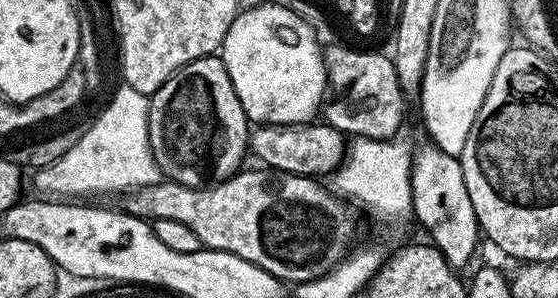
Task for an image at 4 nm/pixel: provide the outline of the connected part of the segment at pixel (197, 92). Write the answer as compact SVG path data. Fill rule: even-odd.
M218 54L206 55L193 61L171 76L151 96L147 104L149 117L149 145L160 172L170 182L186 187L206 187L223 183L244 166L243 158L249 155L249 120L241 109L241 101L229 81L229 73L223 68Z

